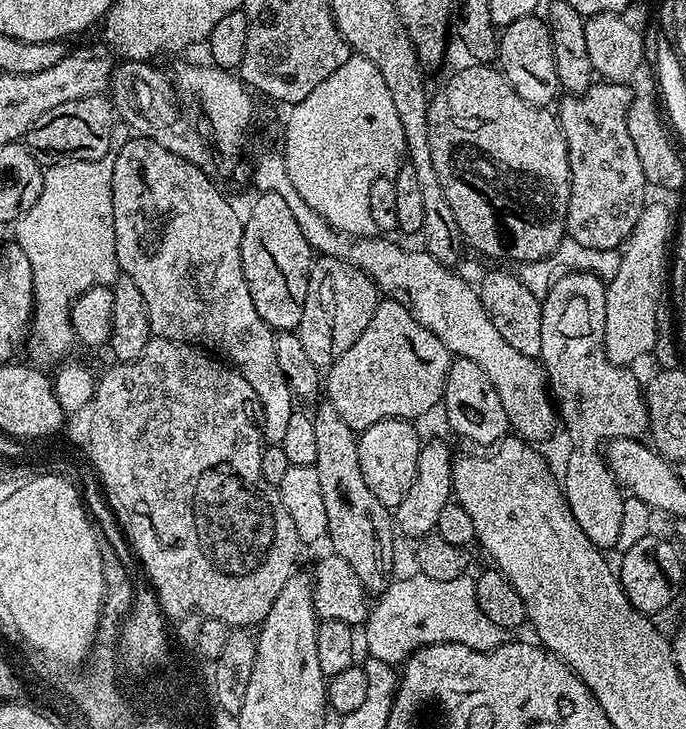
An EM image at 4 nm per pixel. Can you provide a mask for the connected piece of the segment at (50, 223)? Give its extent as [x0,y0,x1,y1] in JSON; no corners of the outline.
[14,151,121,361]

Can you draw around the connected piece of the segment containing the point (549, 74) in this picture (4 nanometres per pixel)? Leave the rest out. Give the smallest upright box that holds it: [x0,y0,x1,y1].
[498,14,561,106]

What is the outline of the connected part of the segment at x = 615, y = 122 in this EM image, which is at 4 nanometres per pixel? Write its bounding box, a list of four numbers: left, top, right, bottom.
[558,82,650,250]

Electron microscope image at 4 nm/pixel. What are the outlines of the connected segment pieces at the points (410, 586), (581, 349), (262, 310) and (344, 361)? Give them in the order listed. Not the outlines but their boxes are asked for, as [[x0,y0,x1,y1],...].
[[362,572,505,666],[538,271,649,446],[242,192,314,332],[326,298,449,434]]

